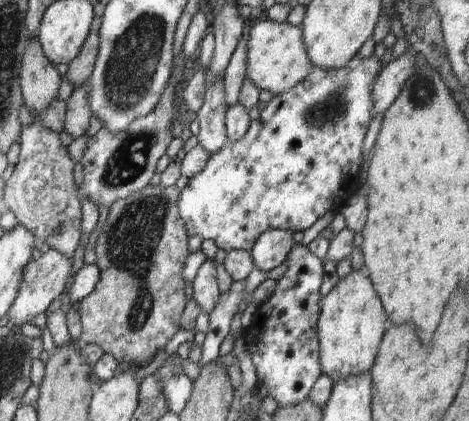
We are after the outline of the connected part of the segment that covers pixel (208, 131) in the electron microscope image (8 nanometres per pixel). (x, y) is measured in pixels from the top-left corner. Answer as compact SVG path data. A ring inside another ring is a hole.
M222 78L207 79L203 104L197 111L199 122L198 144L203 146L209 154L218 151L227 142L226 135L226 94L223 88Z

